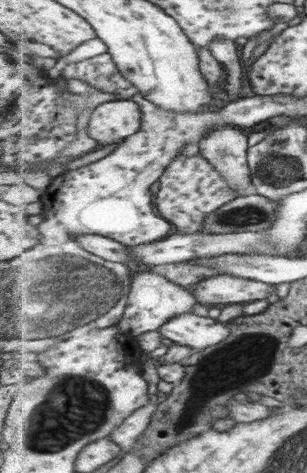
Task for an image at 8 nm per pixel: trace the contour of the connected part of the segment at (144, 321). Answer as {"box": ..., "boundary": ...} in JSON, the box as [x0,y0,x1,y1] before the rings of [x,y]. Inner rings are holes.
{"box":[119,270,198,337],"boundary":[[[151,270],[137,273],[131,279],[128,305],[119,326],[124,333],[129,333],[134,337],[145,332],[157,331],[169,319],[191,312],[197,303],[198,299],[190,290],[180,284],[172,283],[162,274]]]}

